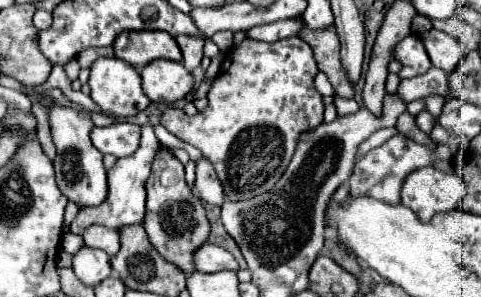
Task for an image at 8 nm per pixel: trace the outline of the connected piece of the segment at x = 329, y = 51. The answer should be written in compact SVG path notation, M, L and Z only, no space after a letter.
M303 26L299 36L307 40L307 44L313 48L317 68L327 74L331 86L335 88L335 96L353 98L353 86L349 84L339 64L339 38L335 28L331 26L331 30L317 32L317 30L307 30L307 26Z

